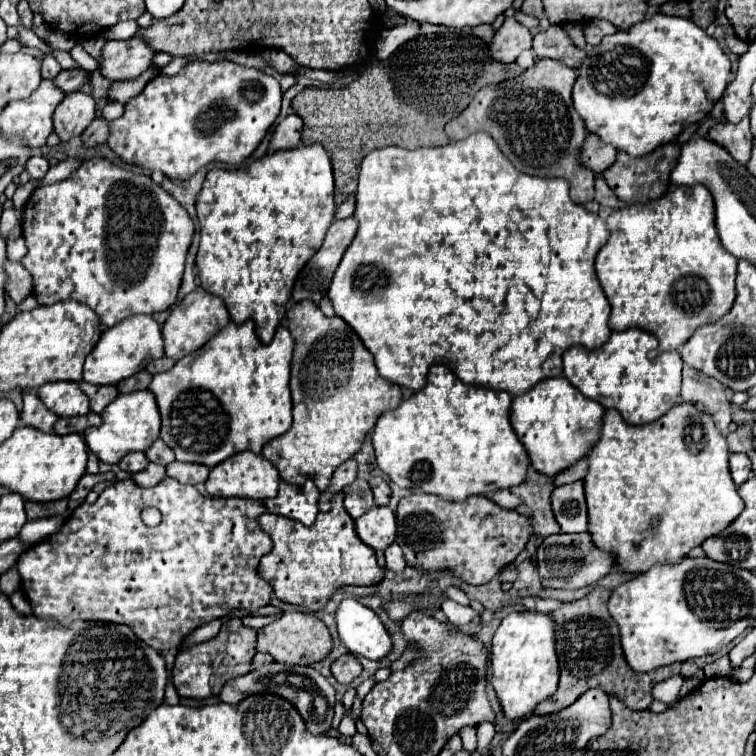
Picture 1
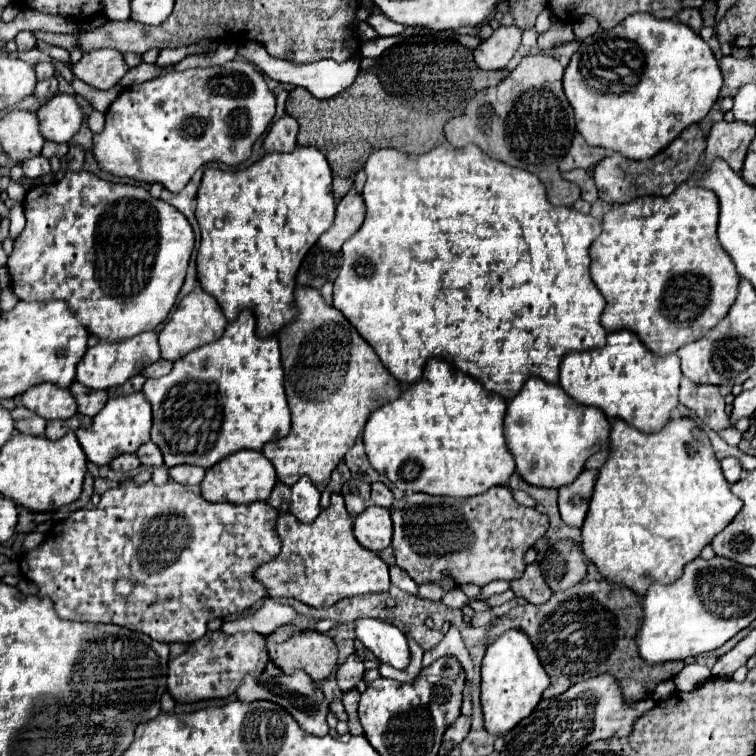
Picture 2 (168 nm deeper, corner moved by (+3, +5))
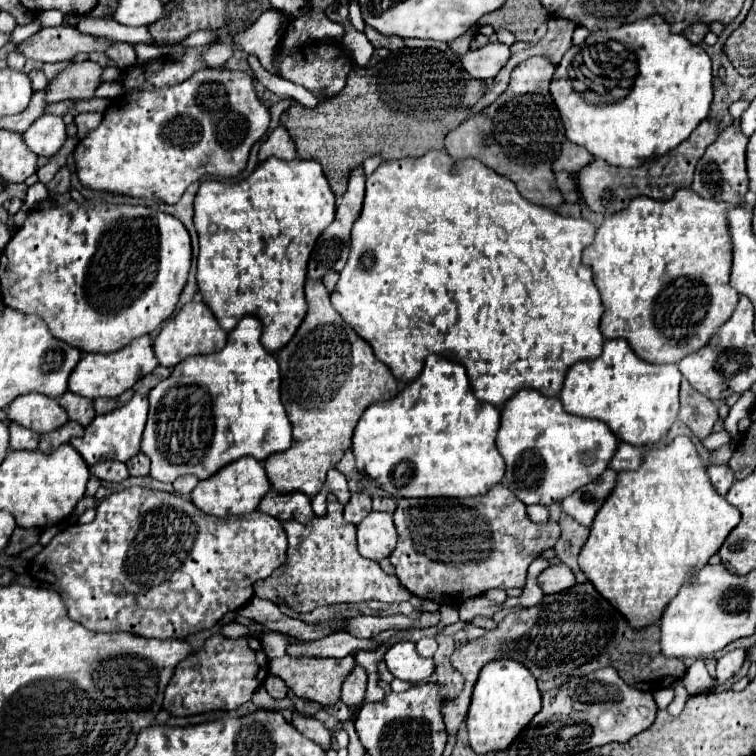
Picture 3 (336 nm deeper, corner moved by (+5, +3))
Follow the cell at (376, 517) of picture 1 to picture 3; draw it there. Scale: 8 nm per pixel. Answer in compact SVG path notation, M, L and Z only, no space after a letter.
M371 512L361 524L357 524L359 554L369 560L387 558L397 544L397 532L389 512Z

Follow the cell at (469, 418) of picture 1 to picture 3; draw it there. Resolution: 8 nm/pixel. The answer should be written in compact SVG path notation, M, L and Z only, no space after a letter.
M431 354L417 380L413 380L393 400L371 404L353 432L353 452L357 468L377 480L395 498L467 498L483 496L505 474L505 462L495 446L499 430L499 408L473 396L467 372L461 364Z

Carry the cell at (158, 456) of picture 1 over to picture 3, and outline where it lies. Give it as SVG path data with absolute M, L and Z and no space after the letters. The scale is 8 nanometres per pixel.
M139 452L137 456L133 456L127 462L127 468L129 468L131 476L147 476L149 474L149 458Z

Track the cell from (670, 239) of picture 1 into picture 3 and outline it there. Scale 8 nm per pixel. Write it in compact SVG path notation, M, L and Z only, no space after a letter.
M681 188L667 202L645 196L633 198L625 210L605 218L593 244L583 250L583 264L591 266L593 282L605 306L601 318L601 334L605 338L625 338L639 358L653 364L675 364L709 342L717 328L731 318L739 300L737 290L729 284L729 208L729 202L705 200L691 188Z

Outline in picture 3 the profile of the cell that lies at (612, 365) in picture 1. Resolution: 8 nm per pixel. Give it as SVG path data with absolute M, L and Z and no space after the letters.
M621 338L605 340L603 354L583 364L585 368L579 368L577 362L567 370L559 394L569 414L601 420L615 436L635 446L655 444L669 432L679 412L681 372L677 364L649 364L637 358L631 346Z

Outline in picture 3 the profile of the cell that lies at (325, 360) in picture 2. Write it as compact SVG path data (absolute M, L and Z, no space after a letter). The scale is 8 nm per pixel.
M307 280L305 284L305 300L307 300L307 316L301 322L295 336L275 354L279 366L281 366L281 402L289 414L289 420L293 424L293 444L285 452L271 454L265 460L265 470L269 476L271 486L287 494L291 490L299 490L303 494L315 496L323 484L325 474L329 468L335 468L337 462L343 458L343 454L351 448L353 430L361 418L361 414L371 406L373 402L391 400L397 396L397 380L391 374L391 370L377 362L371 346L353 332L349 324L343 322L343 318L333 310L329 302L329 292L325 290L321 280Z

